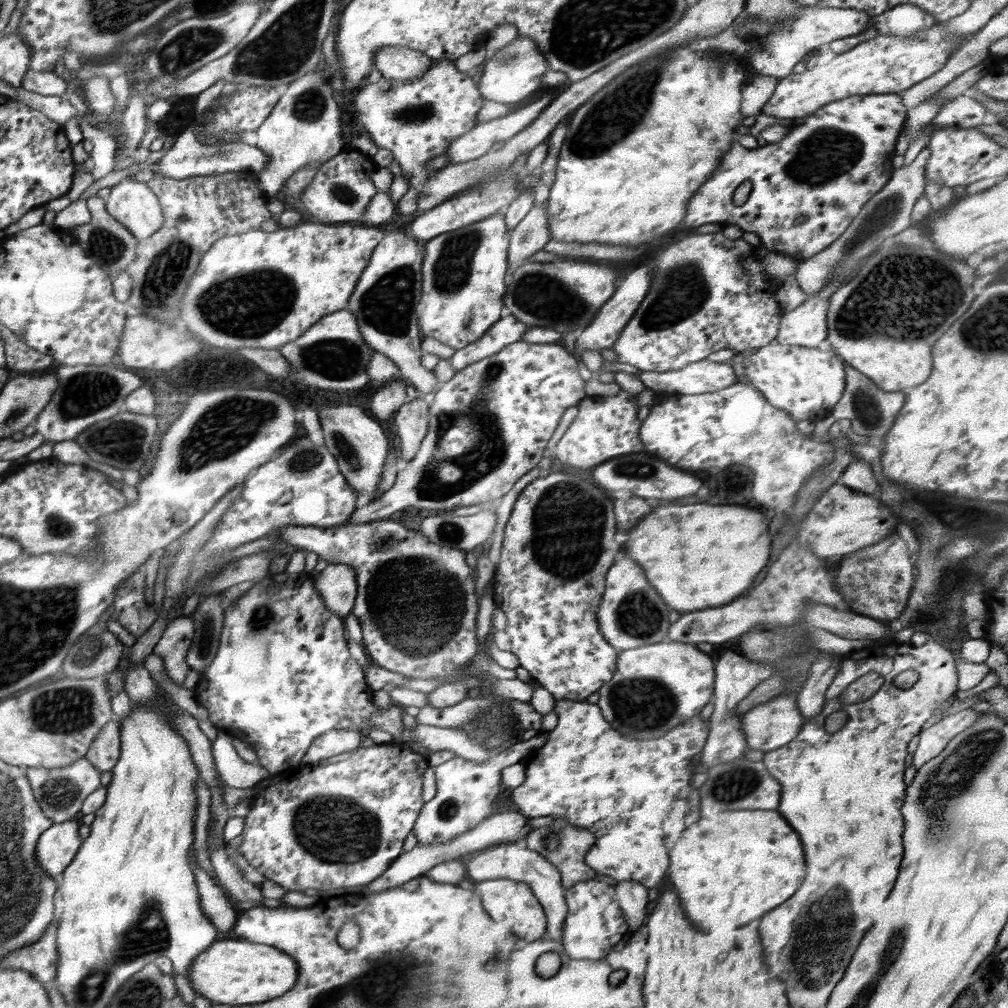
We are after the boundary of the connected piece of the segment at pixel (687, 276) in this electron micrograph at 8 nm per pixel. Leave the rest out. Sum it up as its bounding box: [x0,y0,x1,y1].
[611,231,798,372]

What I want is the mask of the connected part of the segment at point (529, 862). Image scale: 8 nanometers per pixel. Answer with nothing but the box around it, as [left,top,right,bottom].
[466,839,567,940]

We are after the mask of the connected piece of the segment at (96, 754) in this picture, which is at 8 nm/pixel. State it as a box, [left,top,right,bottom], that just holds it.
[85,714,122,774]

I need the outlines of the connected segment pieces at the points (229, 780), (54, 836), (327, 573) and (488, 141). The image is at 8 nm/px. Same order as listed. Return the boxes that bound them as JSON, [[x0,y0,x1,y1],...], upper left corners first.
[[212,732,270,788],[37,819,84,877],[314,564,357,616],[446,93,554,164]]

